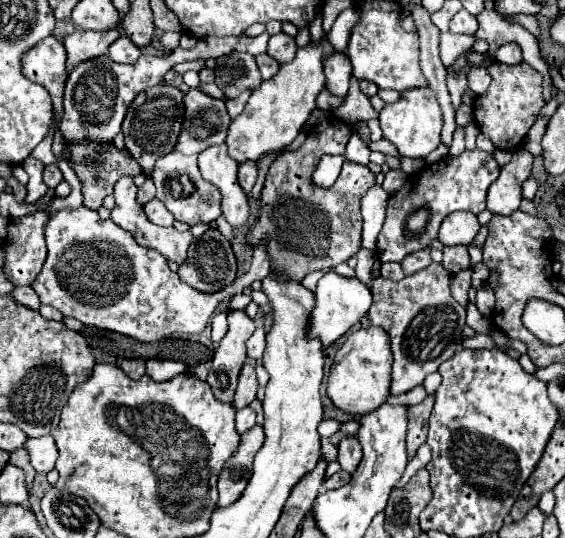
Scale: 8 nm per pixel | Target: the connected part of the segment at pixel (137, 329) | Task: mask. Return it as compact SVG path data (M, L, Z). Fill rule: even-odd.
M78 207L50 213L44 231L48 257L32 283L42 305L56 307L66 317L74 317L84 325L116 331L146 343L162 341L174 333L200 333L226 295L242 293L254 279L264 279L270 273L266 249L258 245L246 275L238 277L224 291L200 293L182 283L158 251L140 247L128 231L112 219L102 221L92 209ZM96 243L110 243L110 247L90 247Z

